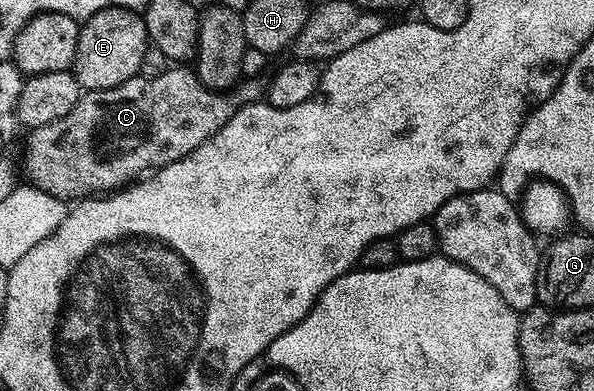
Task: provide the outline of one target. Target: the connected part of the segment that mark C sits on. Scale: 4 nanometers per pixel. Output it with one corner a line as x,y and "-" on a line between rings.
168,68
160,76
152,76
151,78
135,76
129,78
128,80
124,80
124,84
116,84
116,88
87,90
79,97
78,103
72,108
72,112
68,112
68,116
60,116
60,120
52,120
52,124
33,127
33,129
27,133
30,135
26,138
26,174
30,177
27,178
29,185
40,188
44,192
48,192
52,196
63,200
85,200
91,196
102,196
107,192
113,192
119,188
125,187
127,184
133,183
135,179
145,175
147,172
159,170
161,166
167,166
176,160
180,160
184,156
188,156
196,147
208,141
220,128
224,128
224,124
228,124
228,120
241,106
249,106
251,102
257,102
263,97
263,83
258,83
261,81
242,80
233,87
232,92
219,92
210,90
209,87
204,85
193,69
186,69
190,68

